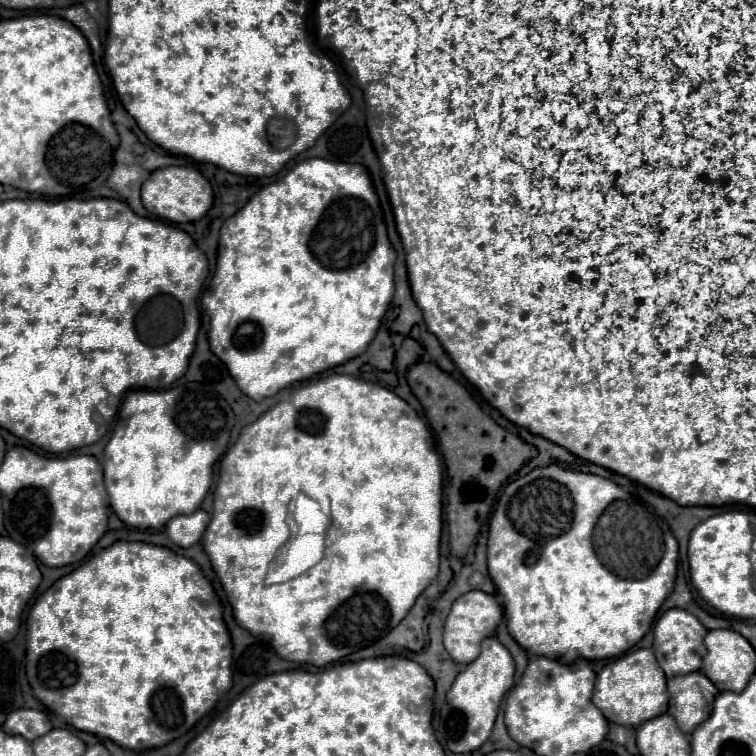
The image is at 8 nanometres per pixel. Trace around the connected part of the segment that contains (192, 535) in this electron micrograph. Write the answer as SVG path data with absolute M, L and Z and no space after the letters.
M197 510L193 514L173 518L171 522L167 522L167 536L171 538L173 544L181 548L189 548L201 540L209 520L211 518L205 510Z

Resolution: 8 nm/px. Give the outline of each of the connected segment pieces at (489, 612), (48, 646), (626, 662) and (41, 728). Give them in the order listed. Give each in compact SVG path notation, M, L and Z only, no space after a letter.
M471 590L457 598L451 606L451 612L445 620L445 630L443 630L443 646L449 652L449 656L457 664L469 664L477 658L479 654L479 644L487 636L495 636L495 628L503 618L503 608L495 600L495 596L485 594L481 590Z
M115 542L113 546L109 546L107 550L103 550L99 556L95 556L89 564L79 566L79 568L73 570L71 574L67 574L67 576L63 576L61 580L57 580L57 582L55 582L47 592L43 592L43 594L37 598L37 602L33 604L33 608L31 608L29 616L27 616L27 662L25 662L25 664L27 664L27 666L25 666L25 668L27 668L27 678L29 678L29 684L31 684L31 688L33 688L33 694L35 694L35 698L37 698L39 702L43 702L49 710L53 710L55 714L59 714L67 724L75 726L77 730L91 732L91 734L101 736L101 738L109 738L109 740L113 740L115 744L119 744L119 746L123 746L123 748L127 748L127 750L137 750L137 752L141 752L141 750L147 750L147 748L165 746L167 742L171 742L171 740L183 736L187 730L191 730L191 728L217 704L219 696L225 694L225 692L231 688L231 636L229 636L227 626L225 626L225 622L223 622L223 612L221 612L221 610L223 610L223 608L221 608L221 602L215 598L215 592L213 592L211 582L203 576L201 568L199 568L193 560L175 554L175 552L171 552L171 550L165 548L165 546L145 544L145 542Z
M651 648L627 652L625 656L609 662L597 674L593 704L613 724L639 726L645 720L665 714L667 702L669 702L669 694L667 694L667 686L665 686L665 674L663 674L663 670L659 670L659 662Z
M21 708L21 710L15 710L7 716L1 730L7 734L19 734L25 740L33 742L35 738L39 738L51 730L51 722L45 716L45 712L41 712L41 710Z

